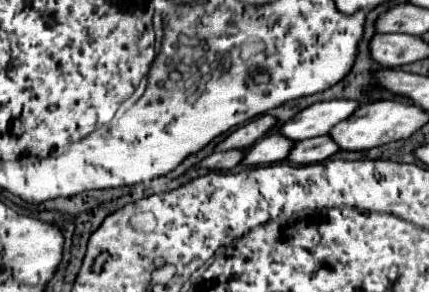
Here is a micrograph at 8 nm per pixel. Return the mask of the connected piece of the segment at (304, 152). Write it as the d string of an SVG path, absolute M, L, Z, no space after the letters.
M318 136L318 138L308 138L304 142L296 142L288 152L286 160L292 164L314 164L330 158L338 150L340 148L334 144L332 138Z

